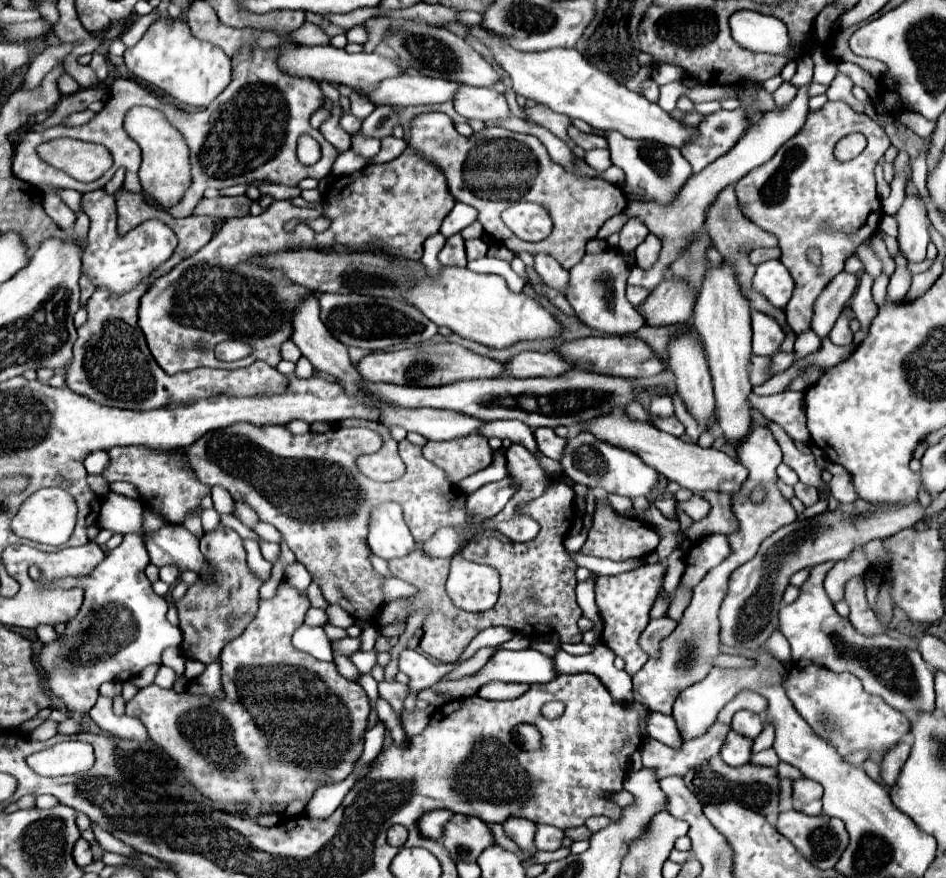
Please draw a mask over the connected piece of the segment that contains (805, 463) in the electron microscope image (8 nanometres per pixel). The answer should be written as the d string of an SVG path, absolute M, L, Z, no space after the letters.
M771 421L771 425L767 425L767 427L771 429L773 437L775 437L777 443L781 445L783 463L789 465L789 467L799 475L799 481L803 481L805 485L813 485L813 487L821 489L821 487L823 487L821 469L817 469L813 455L803 455L803 453L799 453L797 447L795 447L795 443L793 443L793 439L787 435L787 431L785 431L781 425L777 425L777 423Z

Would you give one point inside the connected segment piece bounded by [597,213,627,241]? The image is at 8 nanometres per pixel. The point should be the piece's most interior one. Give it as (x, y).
(613, 225)

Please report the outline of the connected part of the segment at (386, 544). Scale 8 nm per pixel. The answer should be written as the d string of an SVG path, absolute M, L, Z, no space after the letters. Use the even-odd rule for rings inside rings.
M381 503L369 521L369 539L367 539L371 551L389 561L397 557L409 555L413 549L417 549L405 521L401 515L401 507L397 503Z

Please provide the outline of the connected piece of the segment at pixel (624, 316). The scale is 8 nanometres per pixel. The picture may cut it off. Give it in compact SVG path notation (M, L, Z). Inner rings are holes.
M607 249L599 255L585 255L581 263L577 263L569 271L569 291L567 299L575 309L577 317L591 329L609 333L609 335L629 335L641 329L645 323L637 309L625 297L625 279L629 275L629 265L623 259L619 249Z

